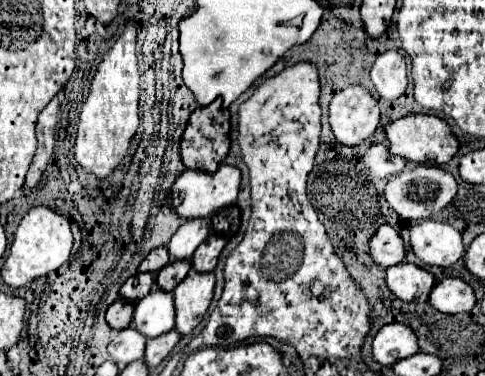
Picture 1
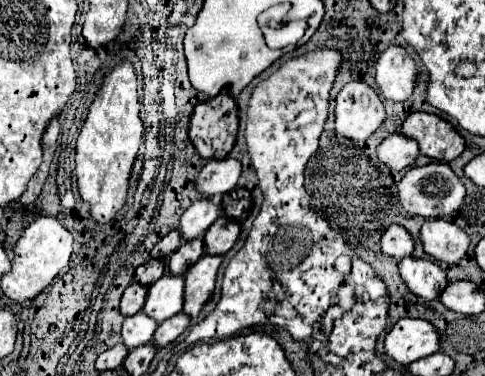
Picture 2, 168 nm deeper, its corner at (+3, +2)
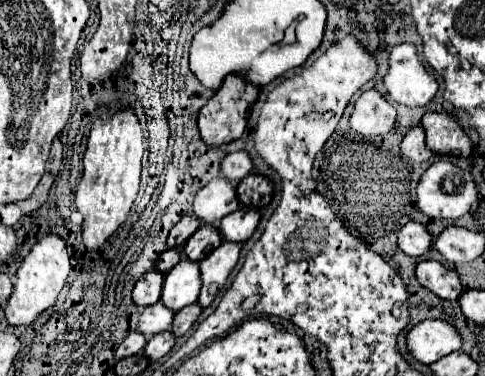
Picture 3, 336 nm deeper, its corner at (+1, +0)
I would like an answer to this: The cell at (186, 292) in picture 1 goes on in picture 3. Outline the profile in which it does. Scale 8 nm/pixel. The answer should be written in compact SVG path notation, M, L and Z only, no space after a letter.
M222 242L208 258L200 262L200 274L202 274L202 288L198 296L198 304L202 308L208 308L212 300L216 298L218 290L224 286L228 274L236 266L240 258L240 244Z

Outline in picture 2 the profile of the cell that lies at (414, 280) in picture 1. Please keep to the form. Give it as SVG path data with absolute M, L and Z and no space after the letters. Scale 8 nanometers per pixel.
M404 258L400 260L400 274L406 286L424 300L440 298L440 292L448 286L446 272L432 260Z

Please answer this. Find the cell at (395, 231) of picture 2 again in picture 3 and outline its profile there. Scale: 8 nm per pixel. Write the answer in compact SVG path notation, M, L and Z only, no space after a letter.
M408 222L398 232L398 248L408 256L422 256L430 246L430 234L428 230L418 222Z

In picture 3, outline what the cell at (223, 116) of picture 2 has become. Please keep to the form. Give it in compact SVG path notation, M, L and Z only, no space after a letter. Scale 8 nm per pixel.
M236 74L226 76L224 84L220 86L220 90L208 100L208 104L198 114L198 130L200 130L202 140L208 146L214 146L214 148L220 148L224 144L230 144L230 142L238 140L242 136L244 128L246 128L248 108L250 108L250 104L254 104L256 96L258 96L258 88L256 86L244 84L242 78L238 78Z

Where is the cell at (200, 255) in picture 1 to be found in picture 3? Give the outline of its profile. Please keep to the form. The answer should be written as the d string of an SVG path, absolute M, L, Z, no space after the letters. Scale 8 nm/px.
M238 208L220 222L220 234L224 242L244 242L252 236L260 220L260 212L250 208Z

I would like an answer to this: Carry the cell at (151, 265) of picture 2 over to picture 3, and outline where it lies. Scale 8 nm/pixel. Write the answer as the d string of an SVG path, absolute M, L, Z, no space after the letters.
M166 250L166 252L162 252L162 254L158 256L158 260L156 260L156 270L162 272L162 274L166 274L166 272L170 272L178 262L180 262L180 252L178 252L178 250Z

